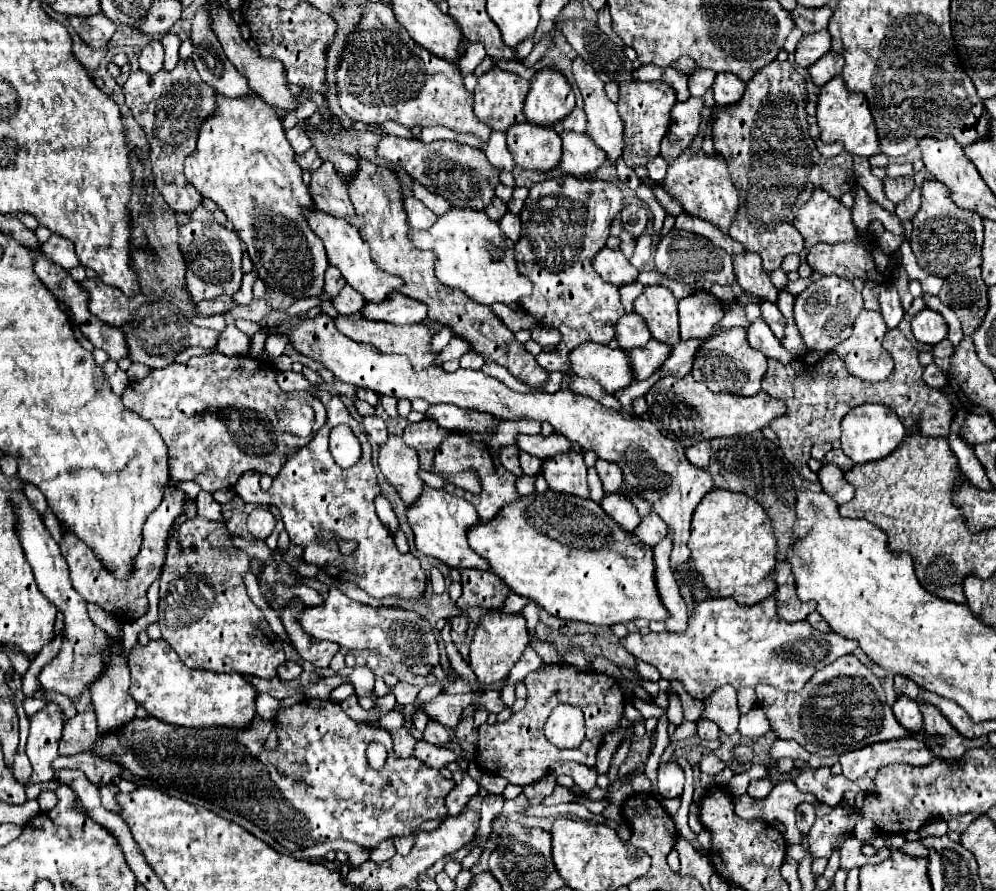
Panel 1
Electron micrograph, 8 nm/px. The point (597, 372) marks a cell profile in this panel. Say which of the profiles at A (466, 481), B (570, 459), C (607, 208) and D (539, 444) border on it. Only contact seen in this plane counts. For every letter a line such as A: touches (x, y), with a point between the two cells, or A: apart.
A: apart
B: apart
C: touches (578, 345)
D: apart

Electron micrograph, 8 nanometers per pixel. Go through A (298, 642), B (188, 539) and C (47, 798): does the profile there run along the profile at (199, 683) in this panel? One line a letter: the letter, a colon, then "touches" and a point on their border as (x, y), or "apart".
A: apart
B: touches (198, 669)
C: apart

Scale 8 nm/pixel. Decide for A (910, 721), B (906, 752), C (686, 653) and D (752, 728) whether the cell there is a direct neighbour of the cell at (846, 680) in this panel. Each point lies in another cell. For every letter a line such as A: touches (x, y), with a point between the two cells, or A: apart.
A: touches (899, 722)
B: touches (875, 742)
C: touches (806, 681)
D: touches (764, 715)

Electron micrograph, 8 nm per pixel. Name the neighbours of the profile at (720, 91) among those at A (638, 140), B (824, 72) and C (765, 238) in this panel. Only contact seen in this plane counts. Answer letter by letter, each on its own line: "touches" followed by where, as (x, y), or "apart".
A: apart
B: apart
C: touches (735, 102)

